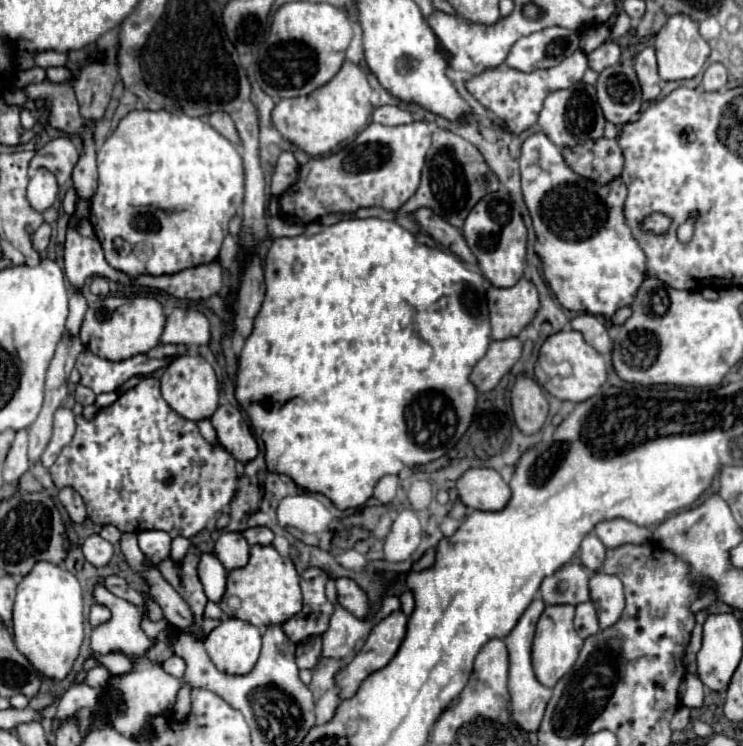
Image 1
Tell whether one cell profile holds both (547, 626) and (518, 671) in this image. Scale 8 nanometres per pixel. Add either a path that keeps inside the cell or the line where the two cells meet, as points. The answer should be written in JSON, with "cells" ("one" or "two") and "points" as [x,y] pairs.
{"cells":"two","points":[[546,606],[536,625],[532,647],[532,663],[537,680],[543,686],[552,689]]}

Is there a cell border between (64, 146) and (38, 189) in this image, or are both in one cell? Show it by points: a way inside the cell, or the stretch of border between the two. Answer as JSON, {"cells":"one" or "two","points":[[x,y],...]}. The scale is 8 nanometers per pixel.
{"cells":"two","points":[[33,172],[36,172],[39,168],[50,170],[55,175],[55,178],[57,179],[60,188]]}

